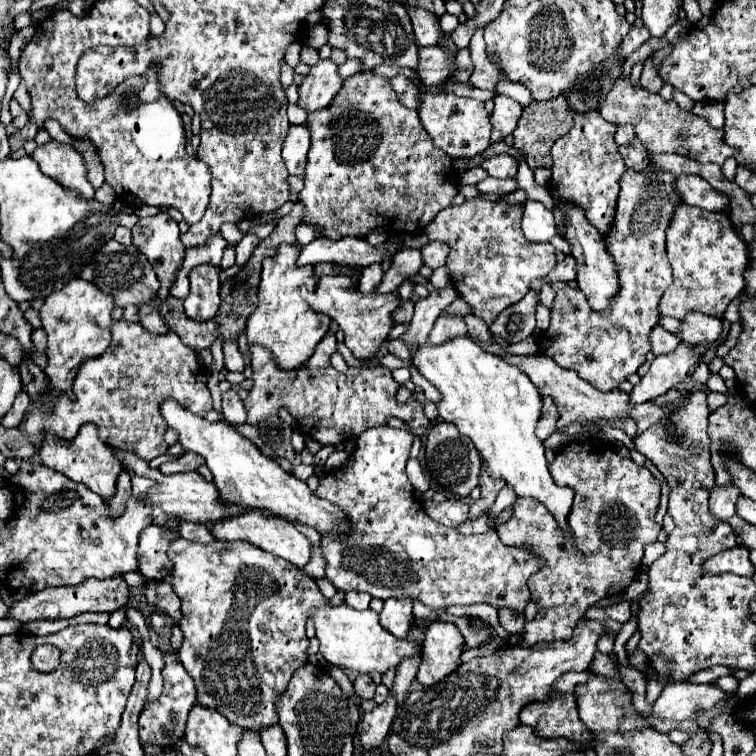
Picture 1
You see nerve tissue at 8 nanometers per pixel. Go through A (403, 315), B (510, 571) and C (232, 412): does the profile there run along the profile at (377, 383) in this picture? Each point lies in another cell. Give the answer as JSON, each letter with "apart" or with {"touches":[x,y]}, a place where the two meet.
{"A":"apart","B":{"touches":[370,427]},"C":{"touches":[245,411]}}

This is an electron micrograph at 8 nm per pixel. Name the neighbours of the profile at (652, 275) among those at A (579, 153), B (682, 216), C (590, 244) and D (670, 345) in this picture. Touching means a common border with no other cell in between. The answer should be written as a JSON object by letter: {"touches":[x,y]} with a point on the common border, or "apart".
{"A":{"touches":[616,203]},"B":{"touches":[667,258]},"C":{"touches":[619,284]},"D":{"touches":[650,335]}}

